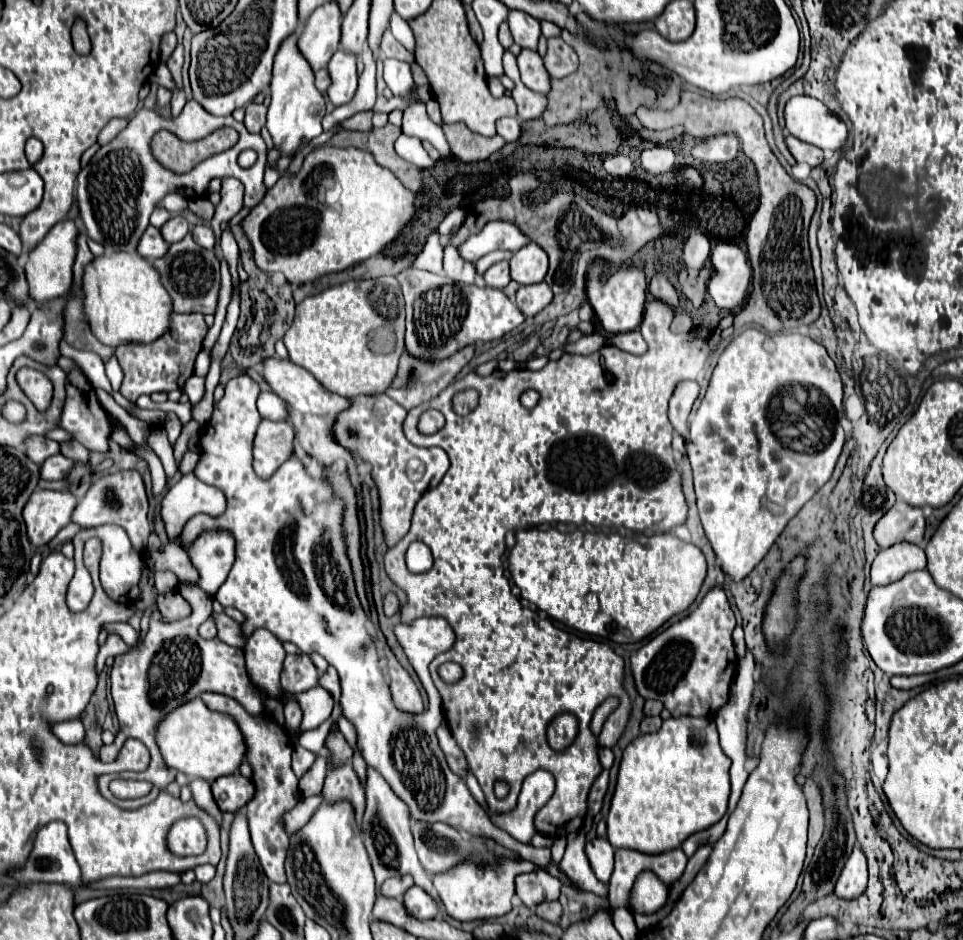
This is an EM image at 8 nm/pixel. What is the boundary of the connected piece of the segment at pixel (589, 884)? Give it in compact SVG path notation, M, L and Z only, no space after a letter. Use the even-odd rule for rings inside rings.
M579 830L571 836L567 836L567 850L563 860L557 864L559 872L565 874L565 878L583 890L591 890L595 894L607 894L607 886L597 882L595 874L591 874L591 866L587 866L587 856L583 856L585 846L585 834Z

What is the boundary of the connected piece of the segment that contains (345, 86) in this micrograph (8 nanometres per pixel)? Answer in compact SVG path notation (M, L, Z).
M337 50L335 56L327 64L329 78L331 78L327 94L335 106L347 104L355 96L355 90L357 90L357 66L355 66L355 62L357 62L355 54Z

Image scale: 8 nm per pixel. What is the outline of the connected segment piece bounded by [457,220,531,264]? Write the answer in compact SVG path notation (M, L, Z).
M493 220L493 222L487 222L479 234L469 236L457 250L463 260L475 264L481 256L485 256L493 250L517 252L523 246L527 246L529 242L531 242L531 238L527 234L523 234L515 222Z

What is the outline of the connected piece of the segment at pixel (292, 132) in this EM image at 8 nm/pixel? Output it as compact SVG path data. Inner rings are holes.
M297 32L287 36L275 54L273 64L273 80L271 80L271 106L267 112L267 128L273 136L275 146L281 148L283 154L293 154L303 142L311 142L317 138L323 128L321 120L325 116L325 100L323 94L313 84L313 70L305 56L297 46Z

